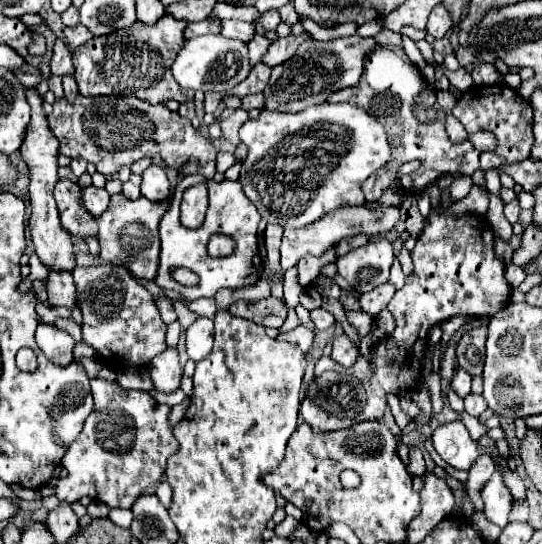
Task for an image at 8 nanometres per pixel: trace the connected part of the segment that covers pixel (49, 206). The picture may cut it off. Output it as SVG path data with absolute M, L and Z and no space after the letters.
M29 88L27 92L27 100L31 106L31 124L27 128L27 136L25 142L21 146L21 158L25 160L27 168L29 168L29 200L33 206L31 218L29 218L29 230L31 230L31 240L35 244L35 252L41 258L41 262L51 268L51 270L67 270L71 272L75 268L75 252L73 252L73 240L69 238L69 234L61 228L59 224L59 212L57 212L57 204L53 200L53 186L59 180L57 176L57 156L59 156L59 140L53 136L53 132L49 130L47 124L47 114L43 110L43 98L39 96L39 92L33 88Z

